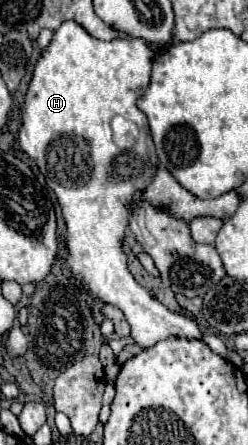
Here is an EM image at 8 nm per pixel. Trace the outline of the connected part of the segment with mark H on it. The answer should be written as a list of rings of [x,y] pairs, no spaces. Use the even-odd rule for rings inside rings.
[[[65,21],[55,31],[51,45],[41,53],[35,65],[33,79],[25,95],[23,125],[19,129],[17,139],[21,149],[31,159],[35,159],[43,177],[47,179],[47,185],[55,191],[59,199],[67,223],[67,265],[71,267],[71,273],[79,275],[79,279],[83,279],[83,287],[87,287],[97,299],[111,303],[125,313],[131,325],[131,337],[143,349],[153,347],[157,341],[167,339],[171,335],[185,339],[201,339],[201,329],[193,319],[169,311],[133,279],[133,275],[127,269],[127,257],[121,249],[121,239],[129,221],[129,207],[133,195],[145,189],[157,173],[157,153],[151,139],[149,123],[143,111],[139,111],[137,107],[137,99],[151,83],[151,65],[153,51],[143,39],[101,41],[87,35],[87,31],[83,31],[83,27],[79,27],[75,21]],[[115,115],[123,115],[135,121],[139,127],[139,141],[129,151],[123,151],[113,143],[111,119]]]

